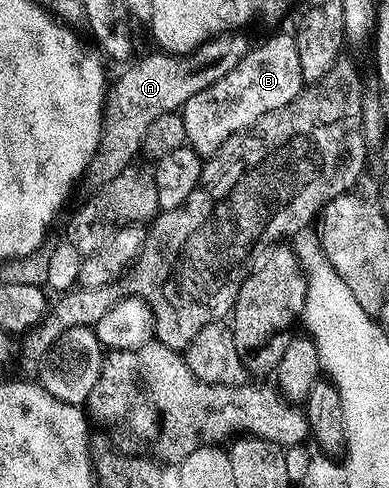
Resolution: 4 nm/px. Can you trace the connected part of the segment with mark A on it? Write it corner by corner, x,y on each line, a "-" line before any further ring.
228,33
213,37
210,42
203,43
188,55
147,55
140,63
132,62
110,84
103,101
103,132
99,138
99,148
87,167
85,183
91,189
104,187
117,173
132,166
143,149
143,138
153,121
161,113
178,112
193,97
193,93
201,93
201,89
209,89
213,81
221,81
229,69
240,63
246,54
244,45
238,34

